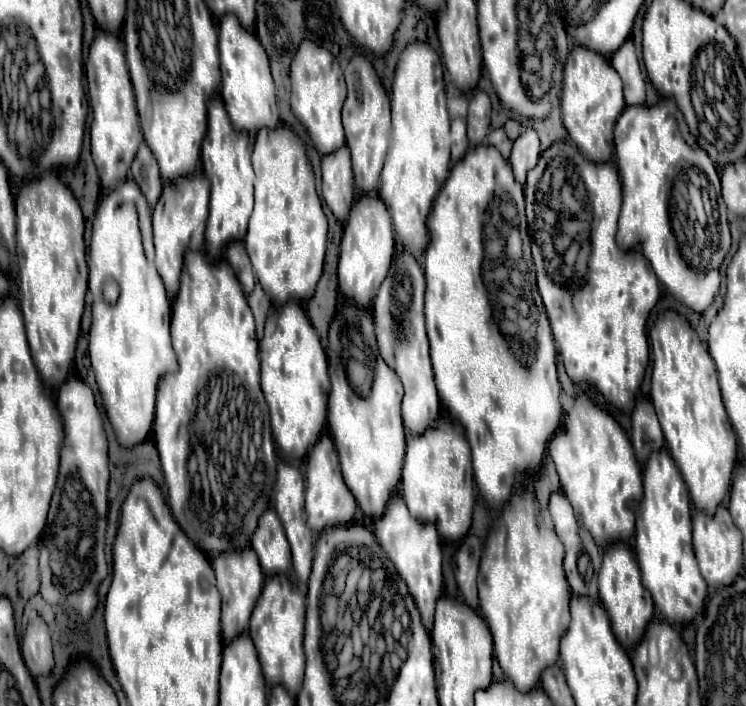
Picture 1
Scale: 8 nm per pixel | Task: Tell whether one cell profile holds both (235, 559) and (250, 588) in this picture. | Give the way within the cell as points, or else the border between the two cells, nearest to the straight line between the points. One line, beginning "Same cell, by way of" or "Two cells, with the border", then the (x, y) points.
Same cell, by way of (249, 587)

